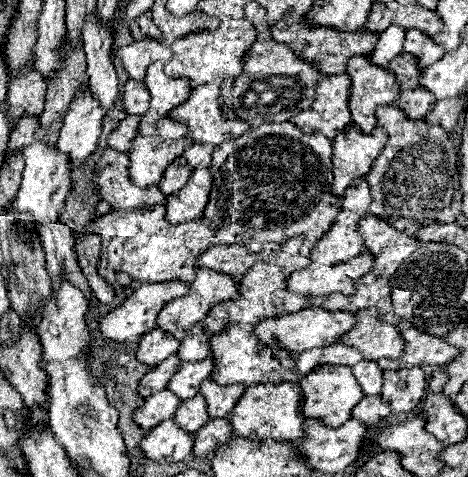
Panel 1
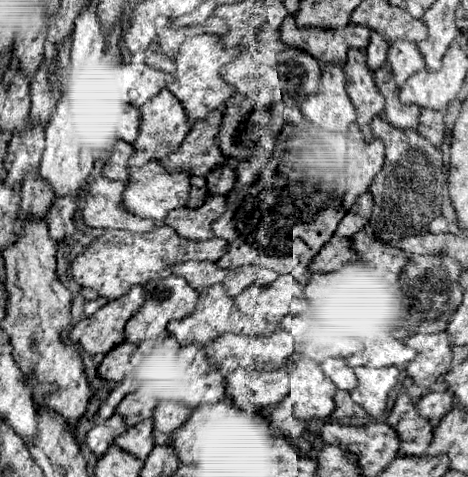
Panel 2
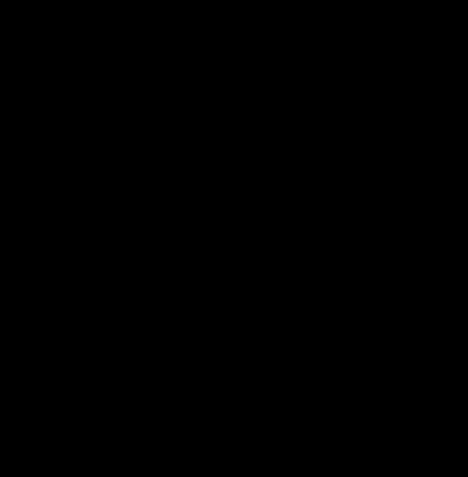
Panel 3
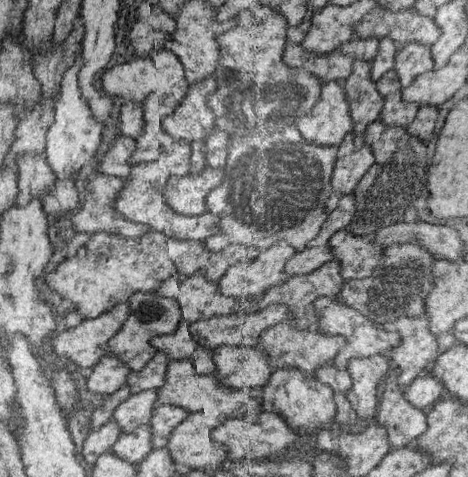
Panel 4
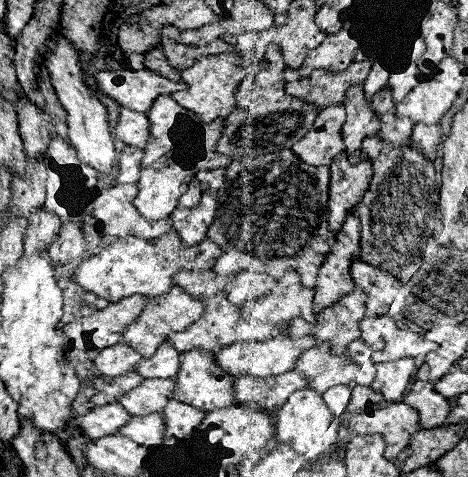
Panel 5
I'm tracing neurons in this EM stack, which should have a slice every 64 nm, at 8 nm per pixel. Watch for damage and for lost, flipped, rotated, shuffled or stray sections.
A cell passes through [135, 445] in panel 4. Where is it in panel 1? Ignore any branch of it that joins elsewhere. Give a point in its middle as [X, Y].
[191, 416]

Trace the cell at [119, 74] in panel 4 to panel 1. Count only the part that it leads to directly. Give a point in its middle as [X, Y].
[137, 58]

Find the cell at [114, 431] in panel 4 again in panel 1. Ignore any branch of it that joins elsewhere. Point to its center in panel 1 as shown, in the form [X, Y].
[159, 407]

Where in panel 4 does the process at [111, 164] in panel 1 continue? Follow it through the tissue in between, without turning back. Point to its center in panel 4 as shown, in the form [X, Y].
[98, 215]

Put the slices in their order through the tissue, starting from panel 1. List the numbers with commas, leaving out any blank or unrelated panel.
1, 5, 2, 4

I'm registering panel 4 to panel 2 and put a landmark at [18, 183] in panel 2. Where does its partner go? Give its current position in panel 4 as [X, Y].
[19, 179]

